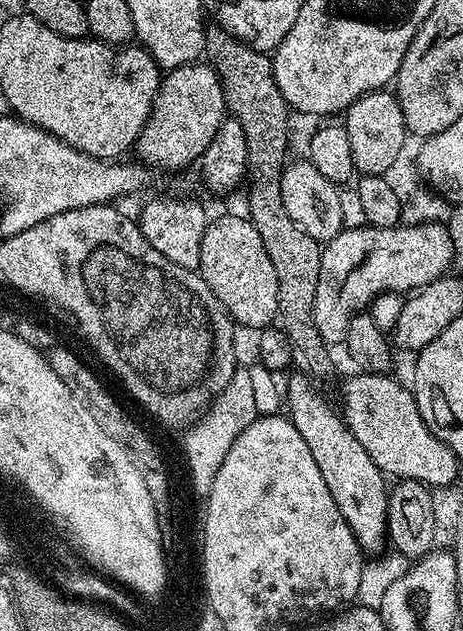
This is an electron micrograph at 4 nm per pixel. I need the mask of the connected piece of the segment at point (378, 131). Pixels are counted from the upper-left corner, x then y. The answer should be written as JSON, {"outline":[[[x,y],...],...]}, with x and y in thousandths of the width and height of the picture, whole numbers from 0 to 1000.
{"outline":[[[840,143],[799,144],[743,177],[743,200],[752,211],[752,223],[760,230],[760,255],[765,269],[775,279],[834,277],[840,265],[860,252],[868,231],[881,222],[877,193],[868,170],[860,165],[857,149]]]}

